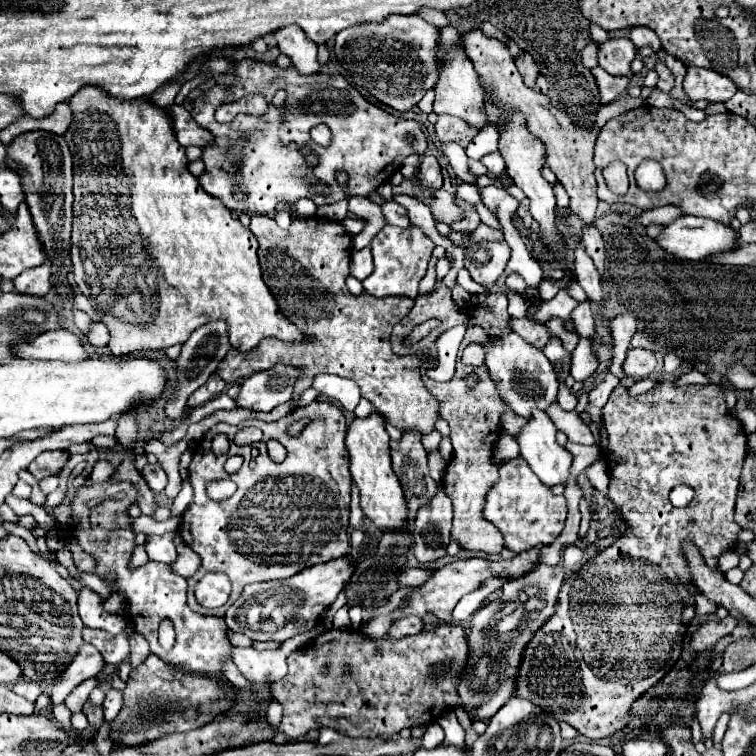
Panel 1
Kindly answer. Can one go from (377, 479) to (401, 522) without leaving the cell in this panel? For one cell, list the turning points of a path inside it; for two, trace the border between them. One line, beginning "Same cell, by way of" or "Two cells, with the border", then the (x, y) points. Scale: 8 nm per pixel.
Same cell, by way of (388, 503)

